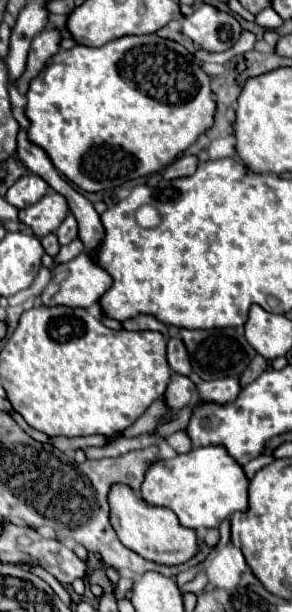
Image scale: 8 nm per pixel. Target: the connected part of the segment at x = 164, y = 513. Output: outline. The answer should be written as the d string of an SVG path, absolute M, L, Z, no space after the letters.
M123 483L111 485L107 501L109 501L111 527L115 529L119 541L127 549L135 551L137 555L141 555L149 561L155 561L155 563L179 565L179 563L185 563L187 559L191 559L197 553L197 535L195 535L195 531L179 525L179 519L171 509L149 505L139 495L139 491L131 489Z

